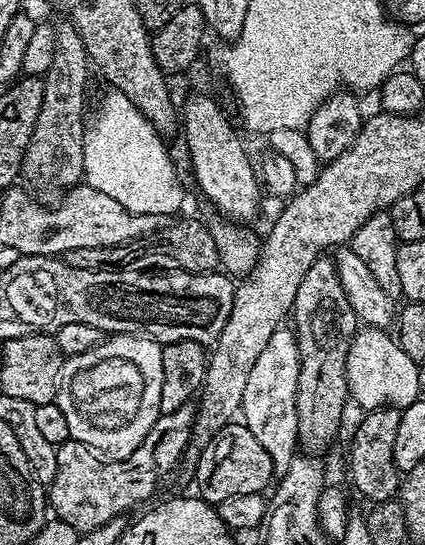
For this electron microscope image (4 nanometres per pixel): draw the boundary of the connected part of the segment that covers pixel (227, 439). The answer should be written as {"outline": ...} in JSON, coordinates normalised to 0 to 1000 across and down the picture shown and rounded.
{"outline":[[[574,776],[527,780],[471,829],[461,903],[504,930],[520,927],[525,916],[553,916],[553,908],[621,906],[624,895],[645,888],[642,846]]]}

